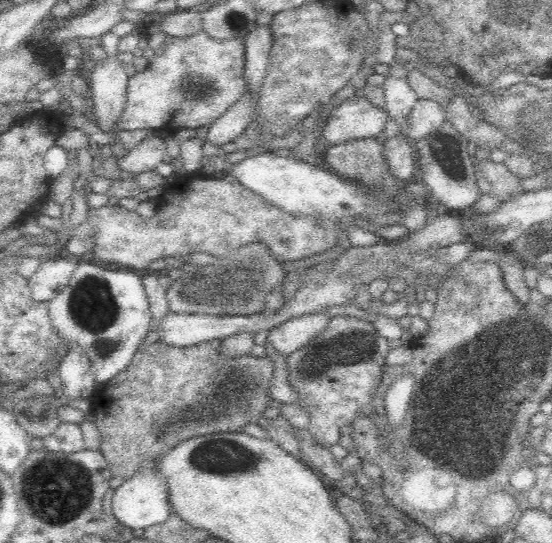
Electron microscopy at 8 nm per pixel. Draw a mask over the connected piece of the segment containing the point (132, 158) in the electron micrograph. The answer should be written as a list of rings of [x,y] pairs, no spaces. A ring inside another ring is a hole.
[[[150,133],[132,150],[126,151],[124,156],[118,159],[118,167],[133,175],[149,170],[154,171],[166,155],[165,143],[165,140],[152,136]]]

